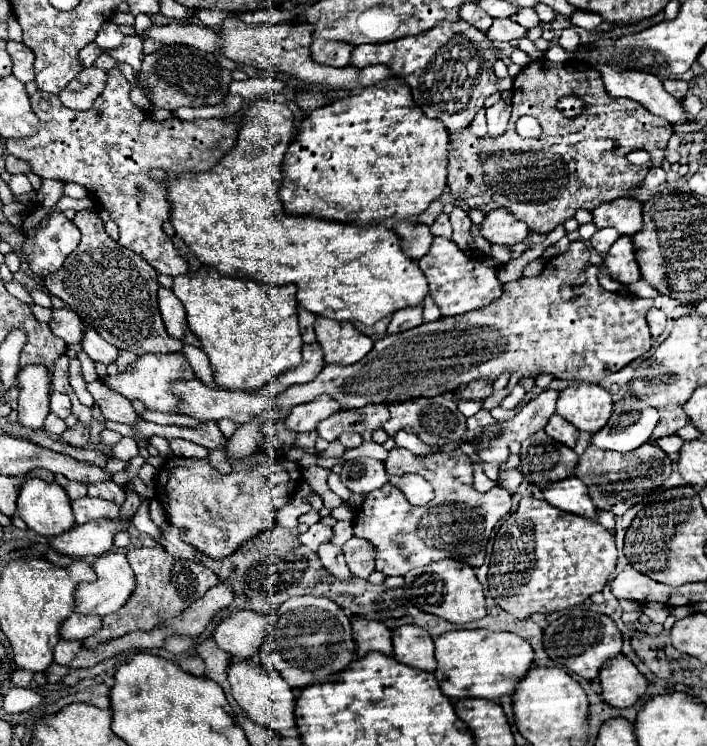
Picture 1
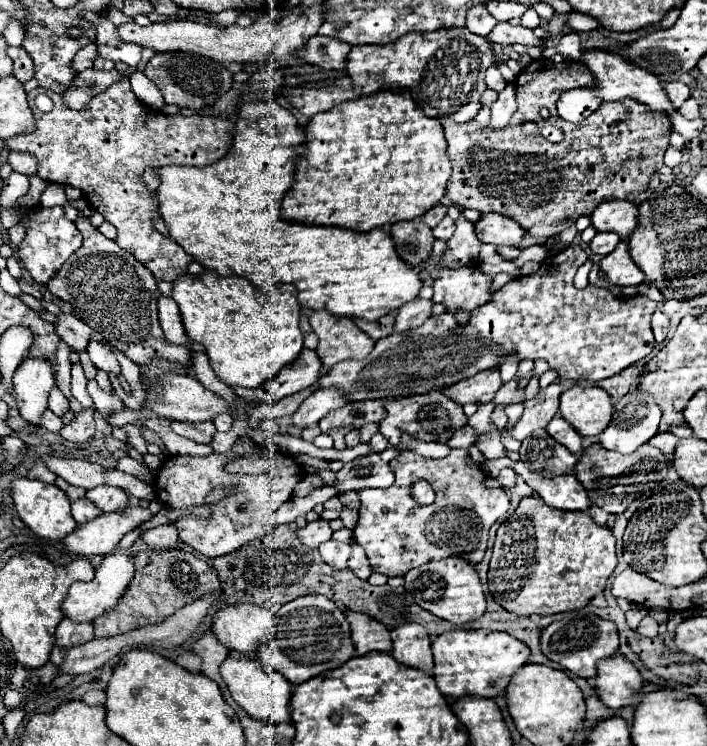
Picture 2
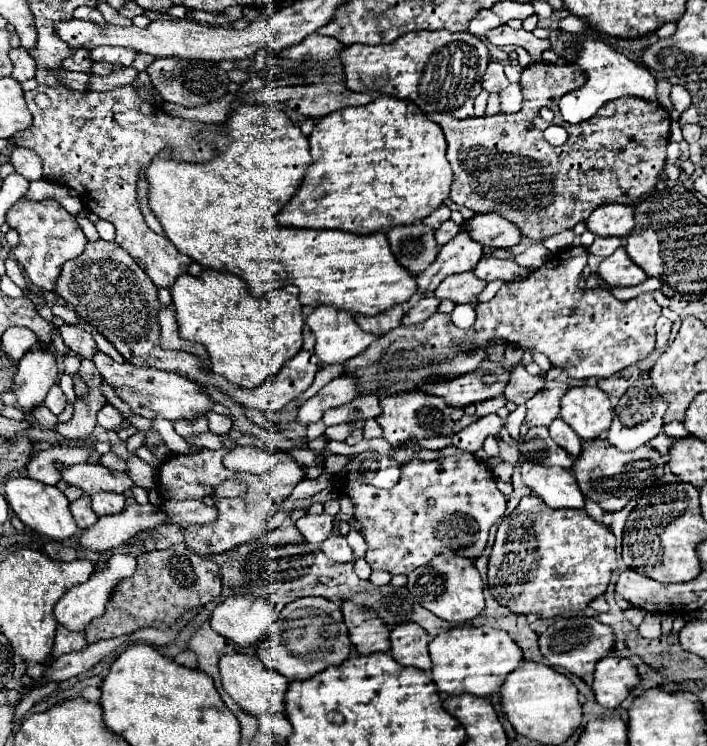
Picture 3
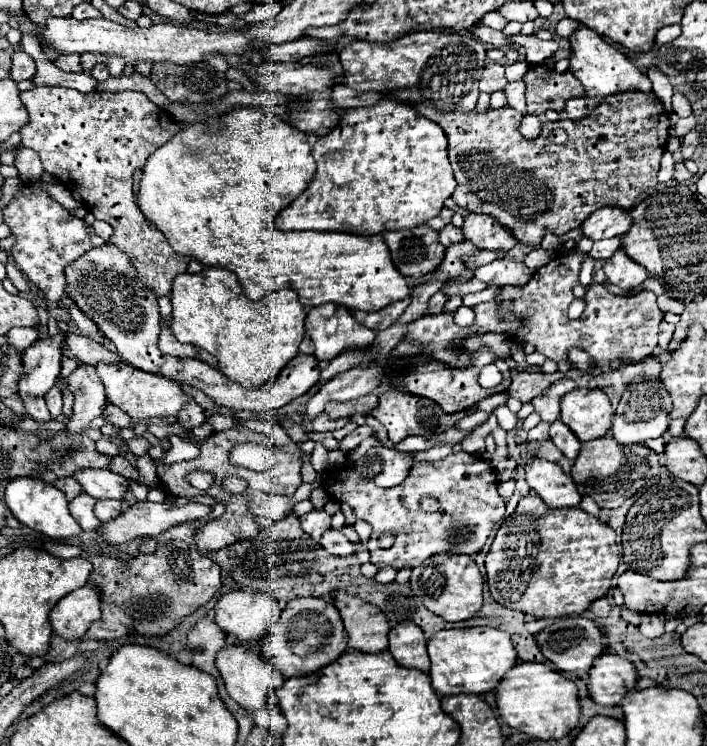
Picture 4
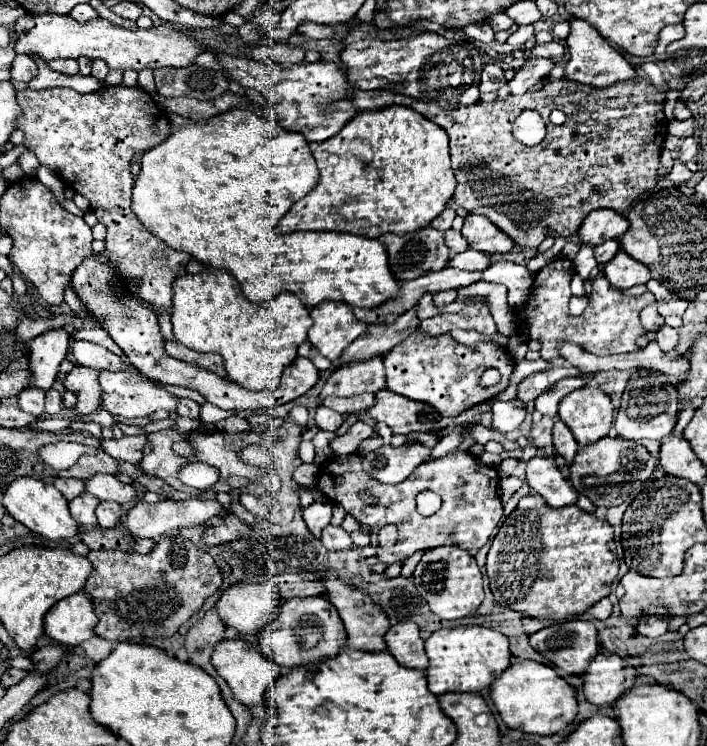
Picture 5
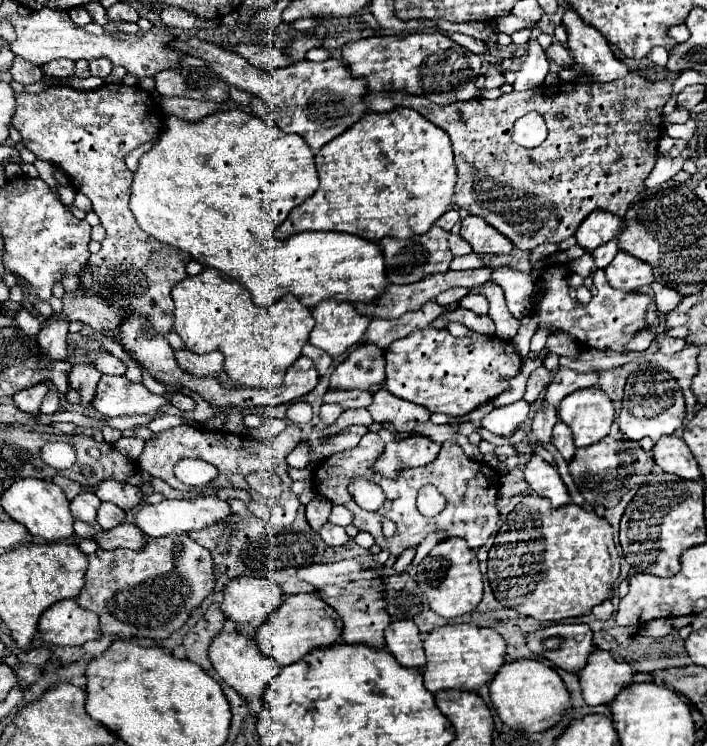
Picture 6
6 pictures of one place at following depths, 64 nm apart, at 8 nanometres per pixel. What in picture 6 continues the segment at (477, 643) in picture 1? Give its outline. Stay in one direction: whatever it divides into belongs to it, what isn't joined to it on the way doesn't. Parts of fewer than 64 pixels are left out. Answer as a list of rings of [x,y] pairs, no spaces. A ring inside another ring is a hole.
[[[448,624],[434,628],[428,632],[424,640],[424,650],[426,650],[426,666],[422,666],[422,676],[424,676],[424,686],[432,694],[438,690],[446,688],[456,688],[456,690],[470,690],[476,692],[480,686],[486,686],[492,676],[498,672],[502,662],[506,662],[506,642],[504,638],[492,630],[492,628],[478,628],[476,624]]]

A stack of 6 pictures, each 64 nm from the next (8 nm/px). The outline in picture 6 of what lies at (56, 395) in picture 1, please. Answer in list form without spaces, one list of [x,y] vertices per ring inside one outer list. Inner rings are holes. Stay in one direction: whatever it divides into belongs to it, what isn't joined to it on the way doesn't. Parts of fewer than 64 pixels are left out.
[[[50,390],[44,400],[42,400],[42,406],[40,406],[40,414],[54,414],[58,412],[58,402],[60,402],[60,396],[56,390]]]

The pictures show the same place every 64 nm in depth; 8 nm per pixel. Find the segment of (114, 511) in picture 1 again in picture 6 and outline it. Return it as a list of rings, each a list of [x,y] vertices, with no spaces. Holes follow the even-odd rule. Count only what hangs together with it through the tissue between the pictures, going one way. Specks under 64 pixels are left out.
[[[82,490],[72,502],[70,502],[70,510],[74,520],[82,520],[88,524],[96,524],[96,510],[102,504],[102,500],[90,492],[90,490]]]

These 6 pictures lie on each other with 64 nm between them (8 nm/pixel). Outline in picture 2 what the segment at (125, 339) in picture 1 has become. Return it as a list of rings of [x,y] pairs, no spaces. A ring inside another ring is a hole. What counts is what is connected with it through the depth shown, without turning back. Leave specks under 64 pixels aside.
[[[80,216],[76,226],[84,236],[84,244],[64,262],[64,268],[50,280],[48,290],[56,298],[68,302],[76,318],[82,318],[108,344],[124,352],[138,366],[146,366],[146,362],[152,362],[154,358],[166,358],[168,362],[178,362],[180,366],[190,368],[190,350],[164,342],[162,328],[158,326],[160,292],[150,270],[136,262],[136,258],[122,250],[114,240],[104,238],[88,218]]]

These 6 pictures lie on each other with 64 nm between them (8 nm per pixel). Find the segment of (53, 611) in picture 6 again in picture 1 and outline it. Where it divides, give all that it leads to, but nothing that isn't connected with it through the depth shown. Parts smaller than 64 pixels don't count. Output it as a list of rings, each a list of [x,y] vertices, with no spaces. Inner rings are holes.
[[[106,552],[102,554],[96,564],[94,564],[96,580],[90,584],[78,584],[76,594],[74,594],[74,612],[82,616],[106,616],[112,612],[118,612],[122,604],[128,600],[128,596],[134,592],[134,572],[130,570],[128,558],[124,552]]]

